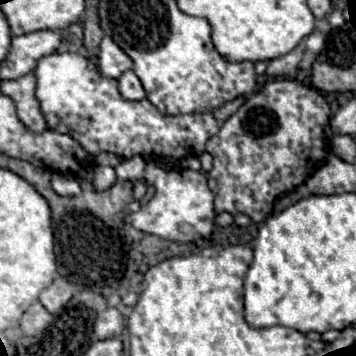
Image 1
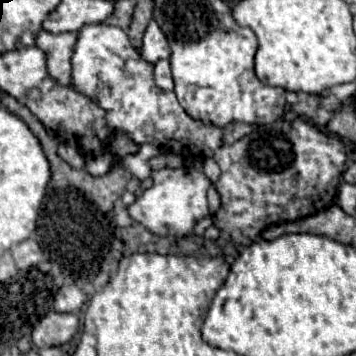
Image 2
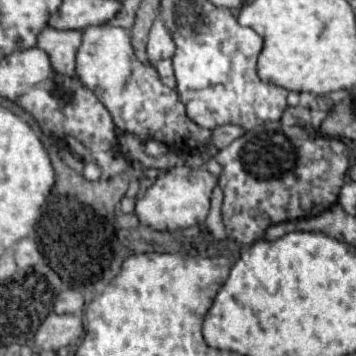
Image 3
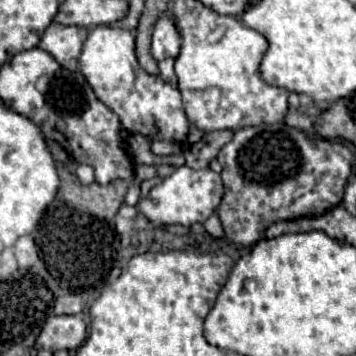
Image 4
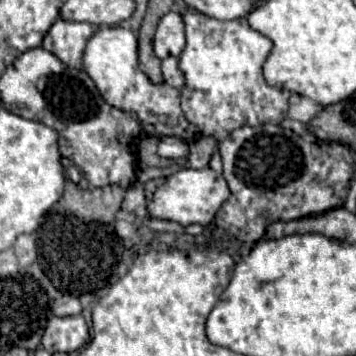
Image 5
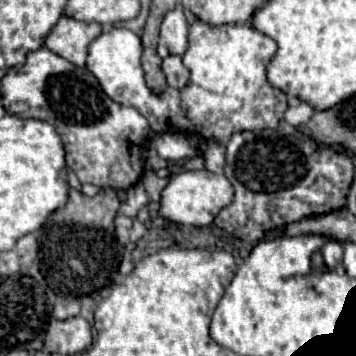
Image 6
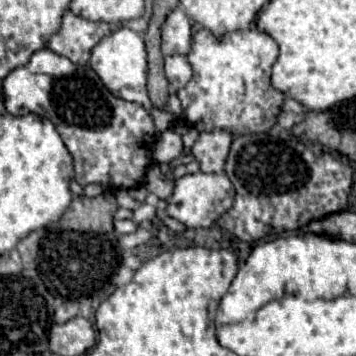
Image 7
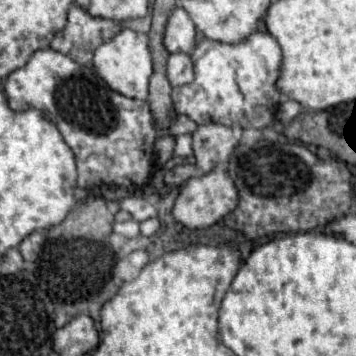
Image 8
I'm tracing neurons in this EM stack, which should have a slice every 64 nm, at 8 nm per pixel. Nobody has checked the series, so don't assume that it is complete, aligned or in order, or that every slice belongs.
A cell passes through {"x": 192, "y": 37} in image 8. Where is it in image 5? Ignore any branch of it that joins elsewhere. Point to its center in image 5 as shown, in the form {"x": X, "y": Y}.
{"x": 170, "y": 41}

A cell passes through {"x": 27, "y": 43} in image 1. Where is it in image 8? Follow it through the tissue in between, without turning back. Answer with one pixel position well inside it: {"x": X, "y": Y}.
{"x": 104, "y": 1}

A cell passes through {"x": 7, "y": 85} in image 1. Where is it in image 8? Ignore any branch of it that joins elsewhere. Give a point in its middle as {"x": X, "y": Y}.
{"x": 84, "y": 34}

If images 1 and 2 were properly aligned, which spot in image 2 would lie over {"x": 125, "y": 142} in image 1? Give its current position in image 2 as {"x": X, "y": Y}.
{"x": 138, "y": 128}

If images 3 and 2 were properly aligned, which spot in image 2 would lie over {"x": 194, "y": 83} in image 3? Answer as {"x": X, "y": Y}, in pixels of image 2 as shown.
{"x": 194, "y": 83}

